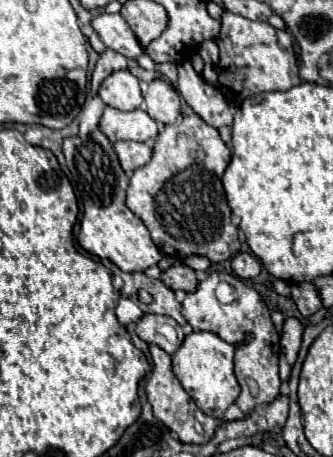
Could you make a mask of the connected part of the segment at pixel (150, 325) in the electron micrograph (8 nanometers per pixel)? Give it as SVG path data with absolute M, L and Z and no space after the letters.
M145 314L139 322L137 322L137 328L135 328L135 332L137 332L137 336L141 338L141 340L145 340L145 342L149 342L149 344L157 344L159 348L163 348L167 354L173 354L177 348L179 348L179 344L181 344L181 340L183 340L183 332L181 332L181 338L177 336L177 344L171 344L163 334L159 334L159 326L161 324L169 324L169 326L173 326L173 328L177 328L175 326L175 322L171 322L169 318L163 318L163 316L157 316L157 314Z

